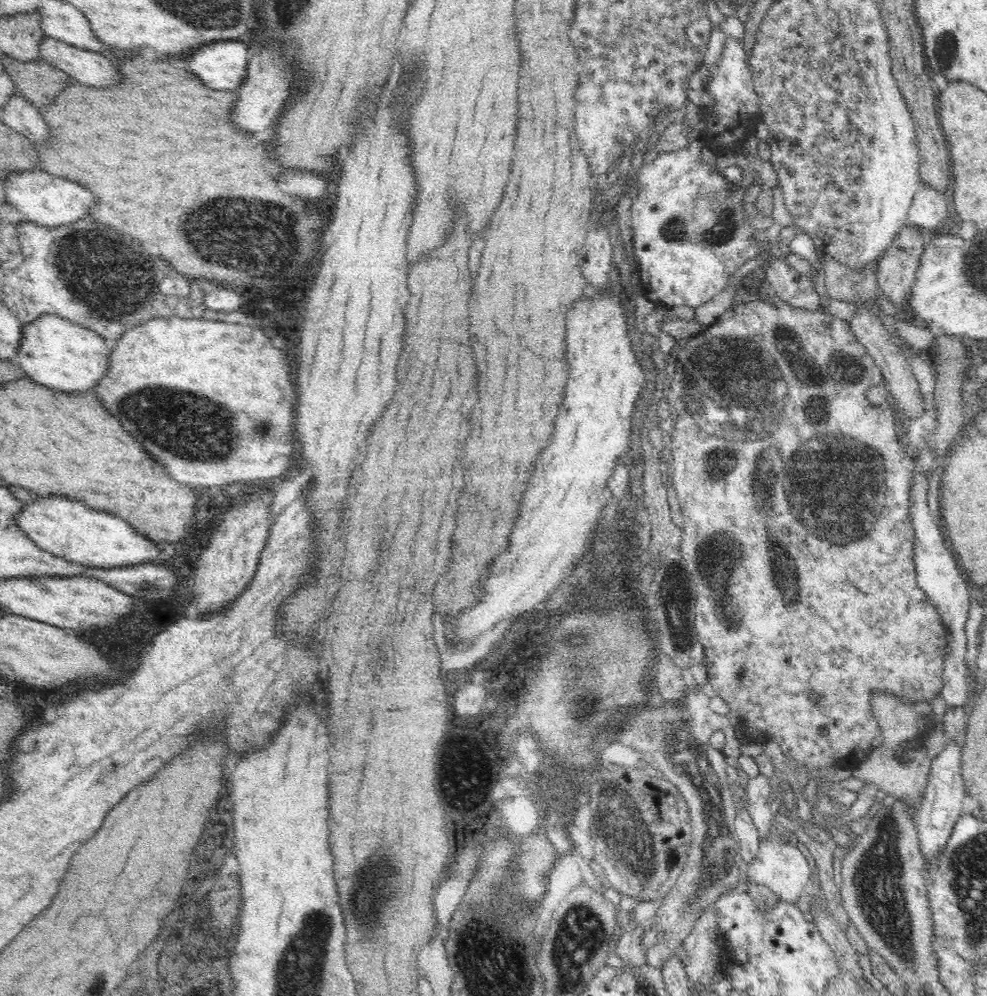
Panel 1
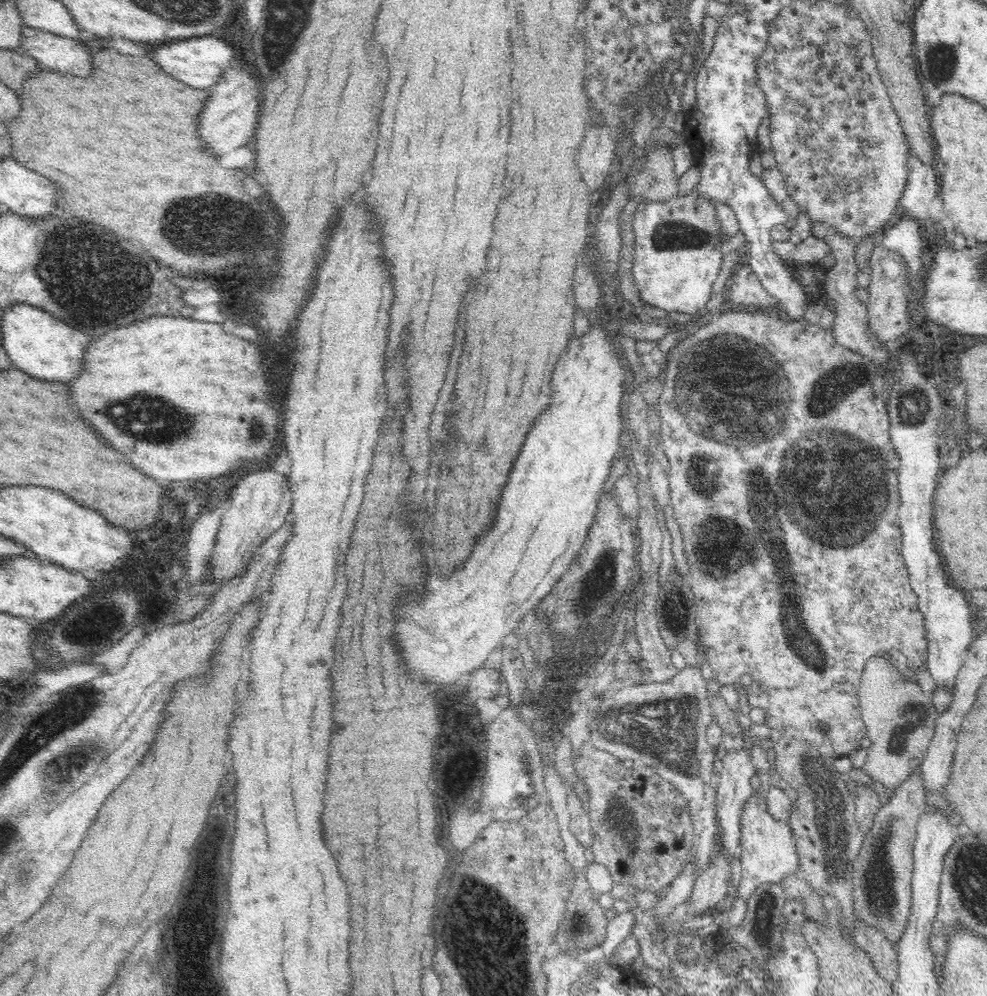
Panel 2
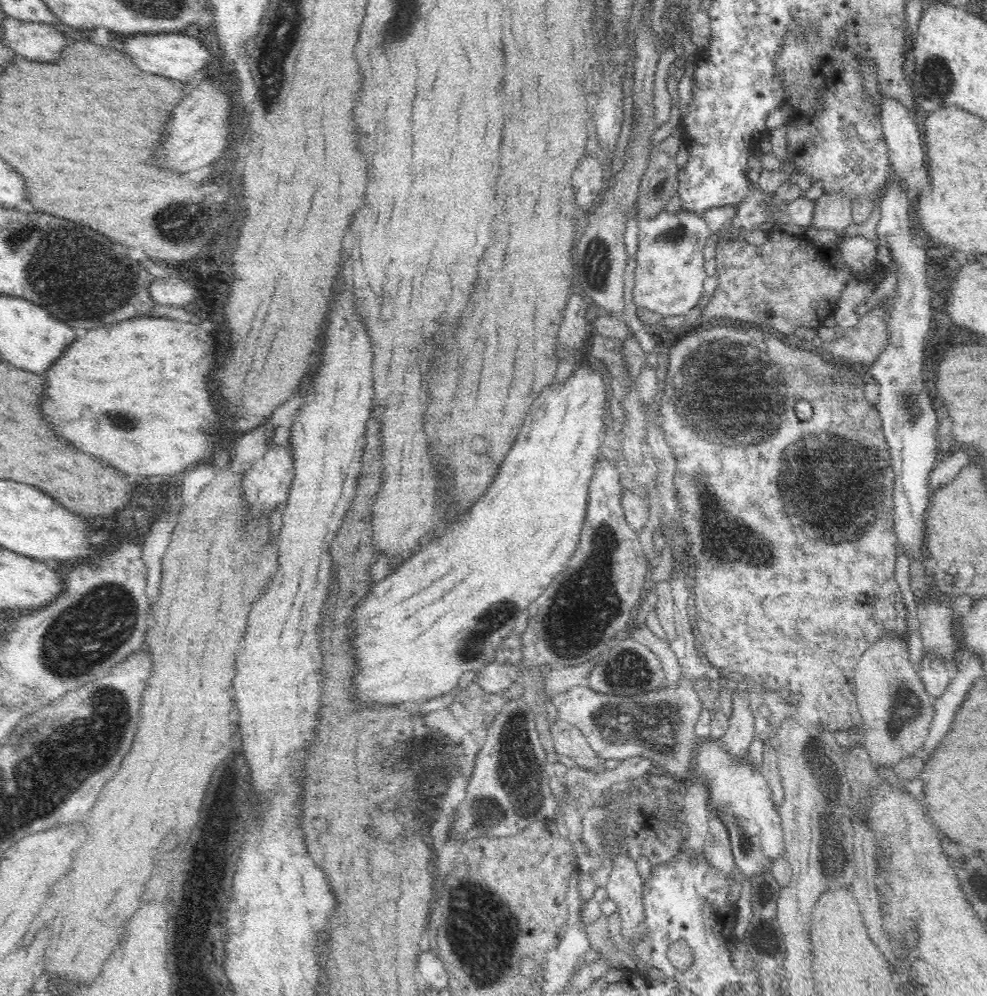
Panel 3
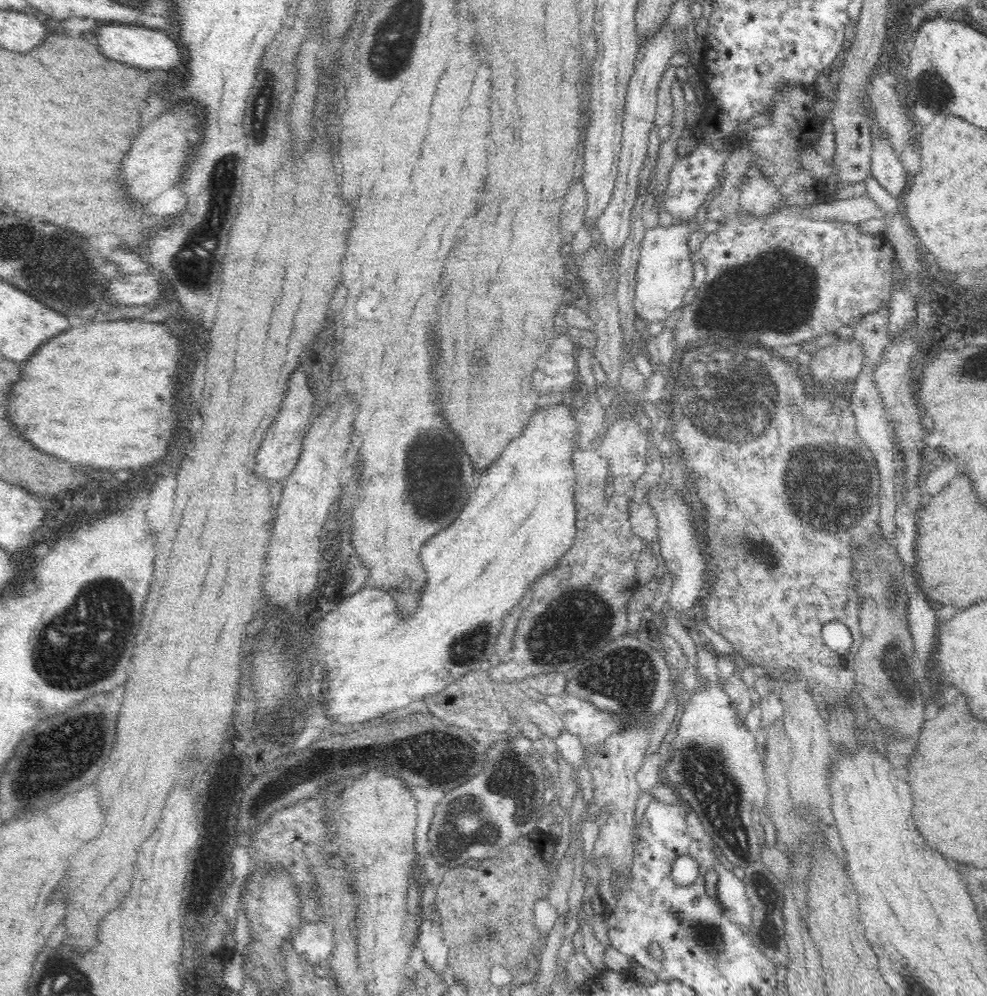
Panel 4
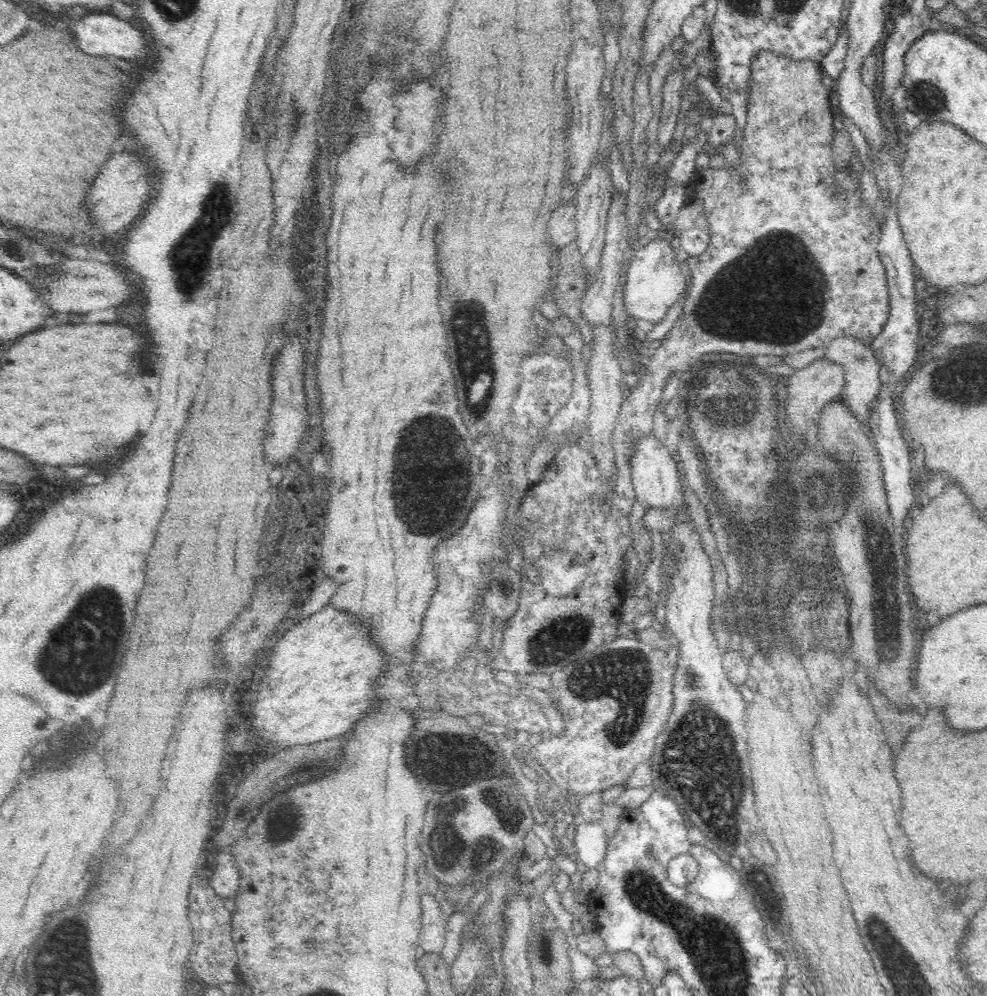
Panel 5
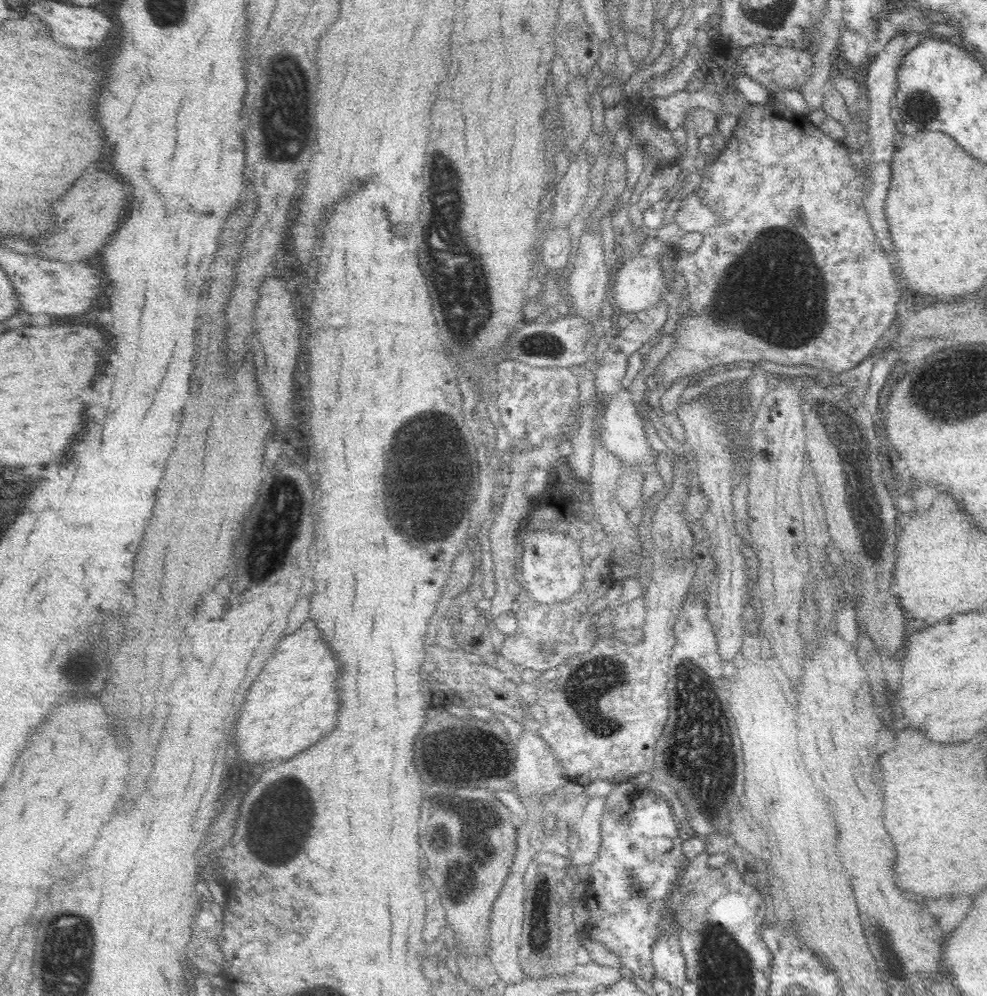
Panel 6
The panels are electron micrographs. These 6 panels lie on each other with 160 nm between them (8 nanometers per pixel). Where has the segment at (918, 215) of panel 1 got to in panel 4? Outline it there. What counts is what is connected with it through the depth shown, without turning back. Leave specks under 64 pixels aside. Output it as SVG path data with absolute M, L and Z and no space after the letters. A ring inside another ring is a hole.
M874 74L867 94L875 107L877 124L889 138L896 155L900 157L906 146L914 145L910 141L912 124L906 118L905 109L894 89L894 82L891 80L888 82L886 75Z

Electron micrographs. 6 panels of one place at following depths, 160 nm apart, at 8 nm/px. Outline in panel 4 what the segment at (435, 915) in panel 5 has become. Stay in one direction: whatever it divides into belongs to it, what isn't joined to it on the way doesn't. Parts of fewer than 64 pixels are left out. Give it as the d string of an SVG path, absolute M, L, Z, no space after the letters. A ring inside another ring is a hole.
M428 914L418 928L418 946L422 948L426 962L436 972L444 972L444 968L448 964L448 948L442 938L442 926L436 924L434 920L430 920Z

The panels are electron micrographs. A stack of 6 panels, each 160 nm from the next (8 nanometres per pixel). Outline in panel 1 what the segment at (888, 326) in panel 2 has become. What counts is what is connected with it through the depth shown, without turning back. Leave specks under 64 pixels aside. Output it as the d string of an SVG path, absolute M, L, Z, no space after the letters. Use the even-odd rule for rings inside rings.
M907 224L903 227L889 248L886 248L876 262L876 278L877 287L880 294L884 294L897 309L897 314L902 317L910 316L909 309L906 307L906 298L911 294L912 286L914 286L916 272L919 268L921 256L926 248L924 247L924 237L922 237L923 229L916 229Z

